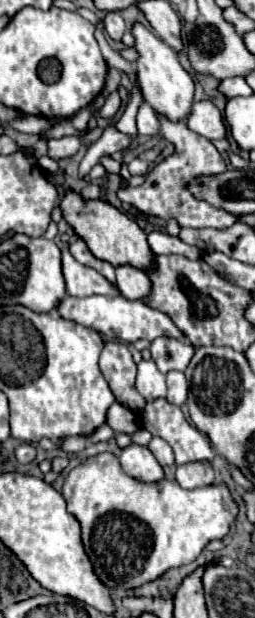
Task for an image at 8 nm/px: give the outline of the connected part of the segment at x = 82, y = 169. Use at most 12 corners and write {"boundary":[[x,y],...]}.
{"boundary":[[115,123],[89,147],[79,175],[91,171],[103,155],[131,147],[133,137],[117,131]]}

